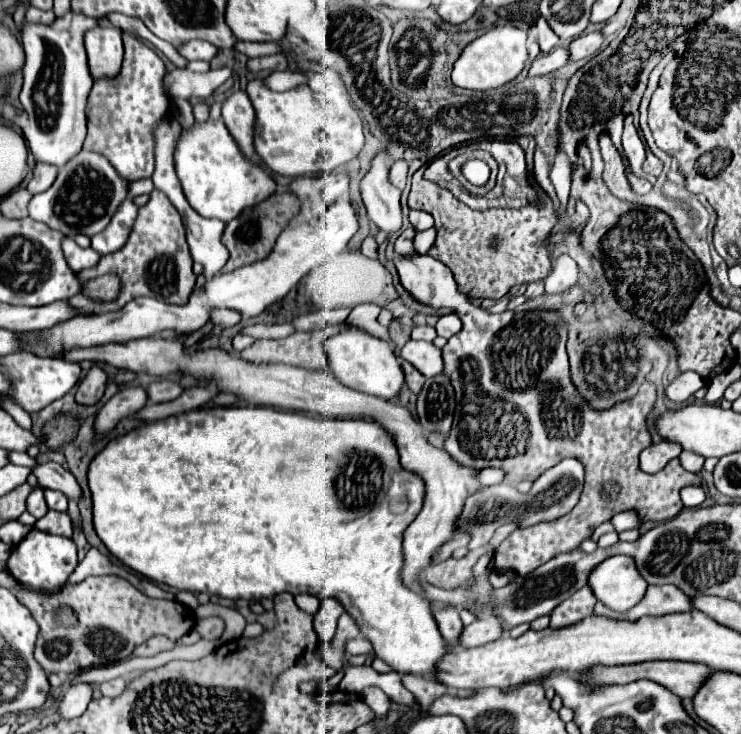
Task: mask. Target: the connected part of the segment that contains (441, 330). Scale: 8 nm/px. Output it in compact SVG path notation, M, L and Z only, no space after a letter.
M451 312L451 314L445 314L445 316L441 316L439 318L439 322L437 322L437 334L439 336L445 336L445 338L451 338L453 334L457 334L459 330L461 330L461 318L455 314L455 312Z

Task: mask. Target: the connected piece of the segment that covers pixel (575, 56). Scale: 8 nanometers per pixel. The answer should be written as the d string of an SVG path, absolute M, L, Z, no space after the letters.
M589 32L589 34L583 34L579 36L577 40L571 42L569 50L571 50L571 60L581 60L581 58L587 58L587 56L593 56L605 42L605 36L603 32Z

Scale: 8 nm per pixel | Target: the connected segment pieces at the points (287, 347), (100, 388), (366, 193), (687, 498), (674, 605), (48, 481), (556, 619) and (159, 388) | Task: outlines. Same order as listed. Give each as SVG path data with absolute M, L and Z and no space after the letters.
M327 326L313 332L293 332L287 338L259 338L249 348L241 350L243 360L251 362L285 362L291 366L325 370L325 350L323 340L337 334L341 326Z
M91 366L91 370L87 372L87 376L79 382L77 394L75 394L75 402L83 404L83 406L93 406L97 404L107 388L107 372L99 366Z
M385 150L379 152L371 164L371 170L361 182L361 196L369 218L383 232L397 232L403 224L401 220L401 190L389 184L389 168L385 166Z
M689 486L689 488L681 490L681 500L683 500L685 508L697 508L703 504L705 492L701 486Z
M649 586L643 600L633 606L633 622L643 616L663 616L693 610L689 598L673 586Z
M53 462L39 464L39 466L33 468L33 474L37 476L37 480L43 488L59 490L67 498L81 498L81 494L83 494L83 490L81 490L79 482L75 480L75 476L69 470L61 468L59 464L53 464Z
M583 586L551 612L551 628L567 628L581 622L583 618L593 614L595 602L595 596L589 592L589 588Z
M157 380L147 388L147 396L151 404L159 404L159 402L171 402L181 394L181 386L169 380Z

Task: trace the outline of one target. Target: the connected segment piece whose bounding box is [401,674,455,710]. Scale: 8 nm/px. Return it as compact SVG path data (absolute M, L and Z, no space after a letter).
M403 674L401 676L401 682L403 686L413 692L417 696L417 700L421 702L421 708L429 708L433 704L433 700L437 700L439 696L445 696L445 694L455 694L455 690L451 688L445 688L443 684L435 684L431 680L423 680L421 676L415 676L415 674Z

